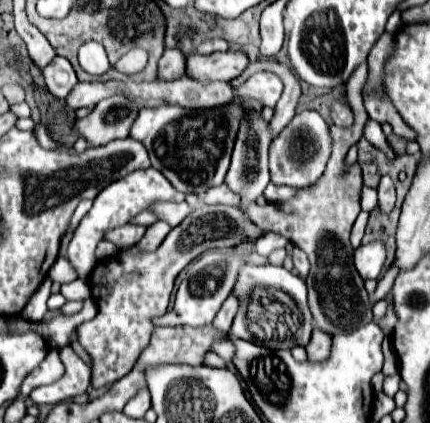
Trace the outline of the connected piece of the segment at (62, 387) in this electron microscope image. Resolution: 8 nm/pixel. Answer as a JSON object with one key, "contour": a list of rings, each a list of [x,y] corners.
{"contour":[[[67,344],[59,350],[61,354],[61,362],[65,364],[65,376],[63,380],[43,386],[43,388],[35,388],[31,392],[31,400],[41,406],[41,404],[59,404],[63,400],[71,400],[73,396],[79,396],[87,390],[89,386],[89,378],[91,378],[91,370],[89,366],[75,354],[75,350]]]}

